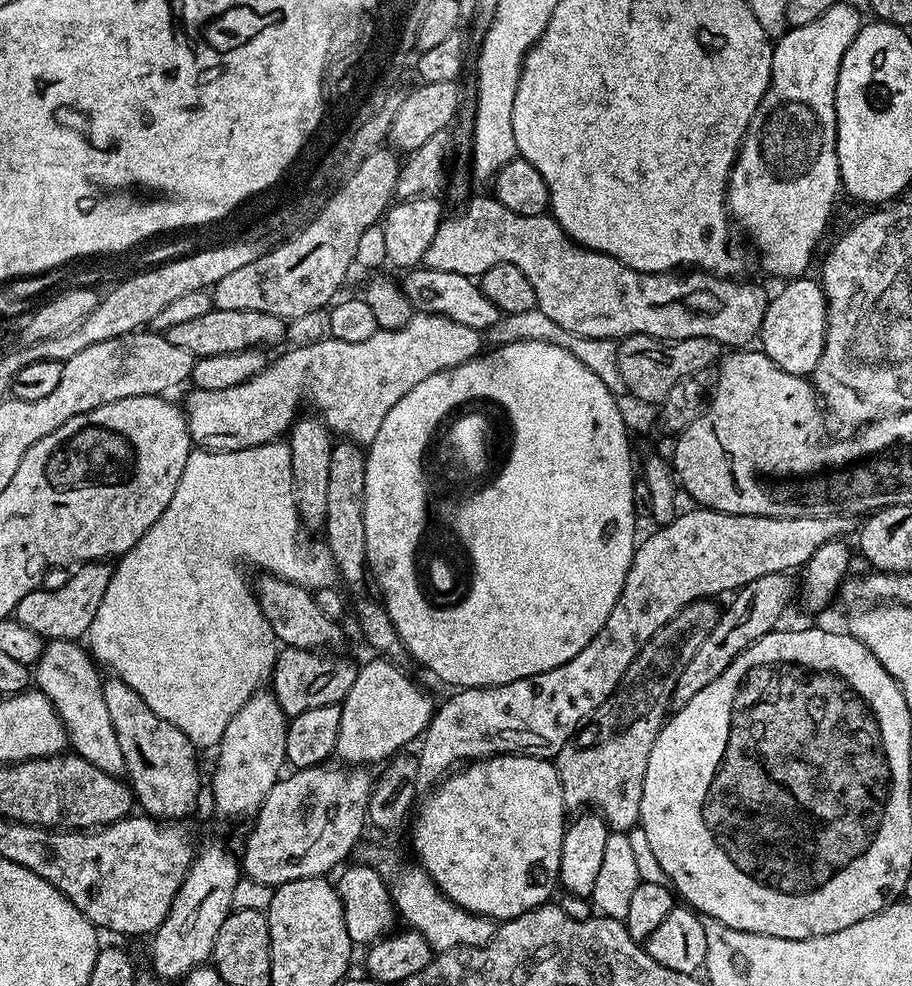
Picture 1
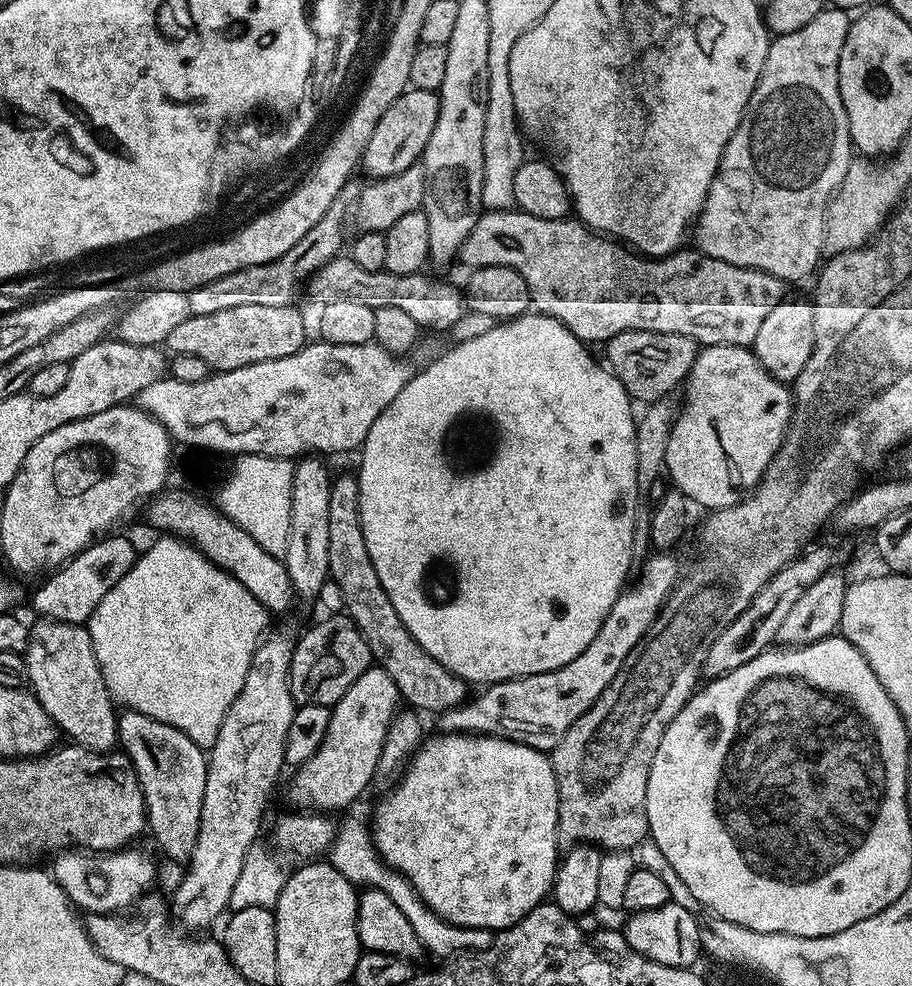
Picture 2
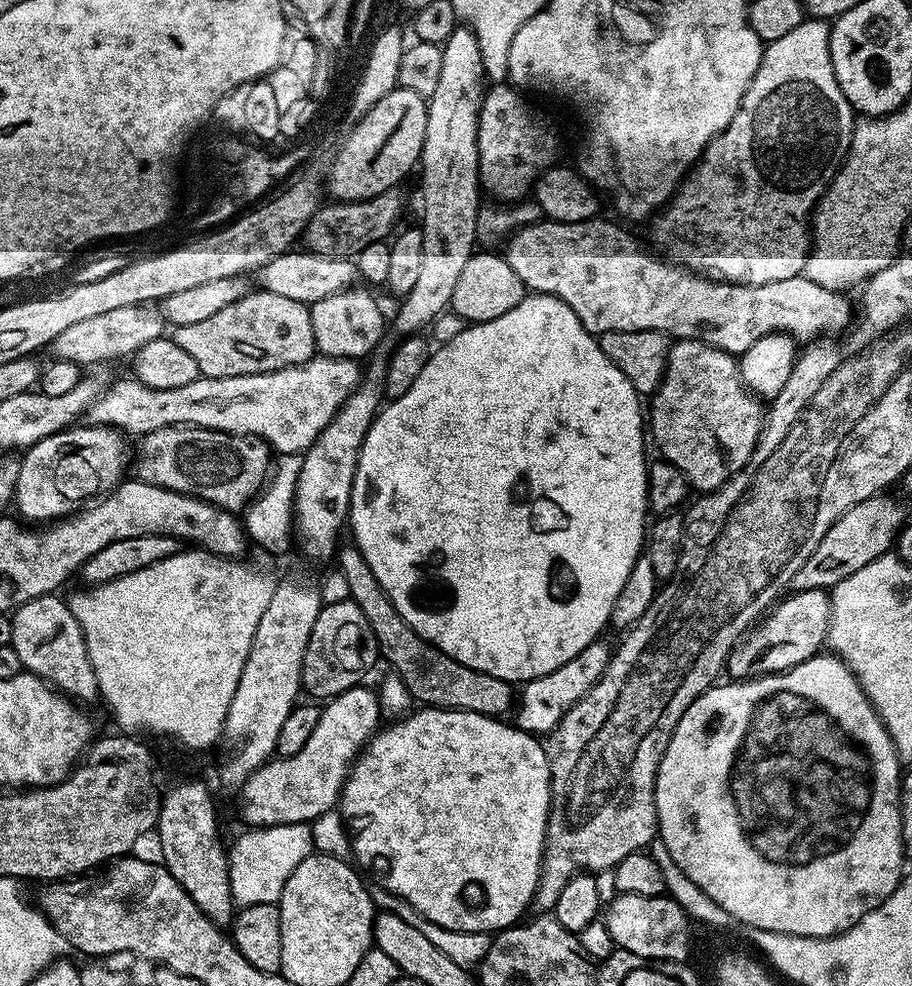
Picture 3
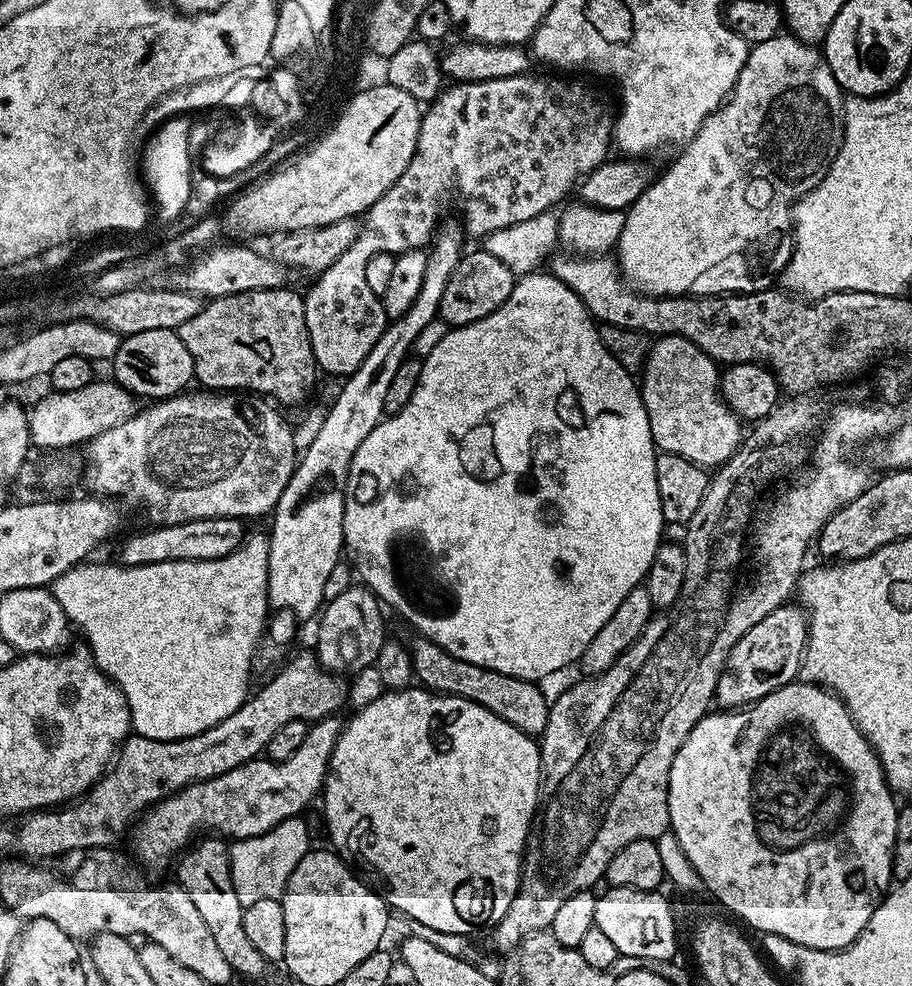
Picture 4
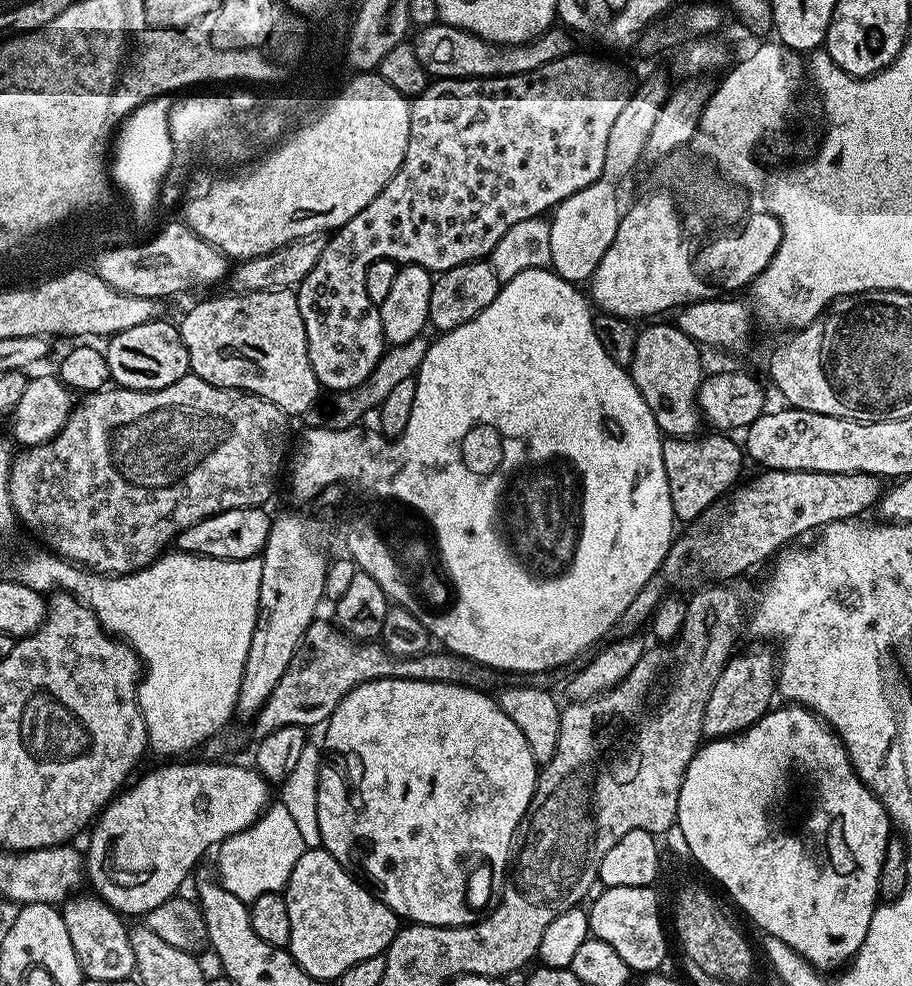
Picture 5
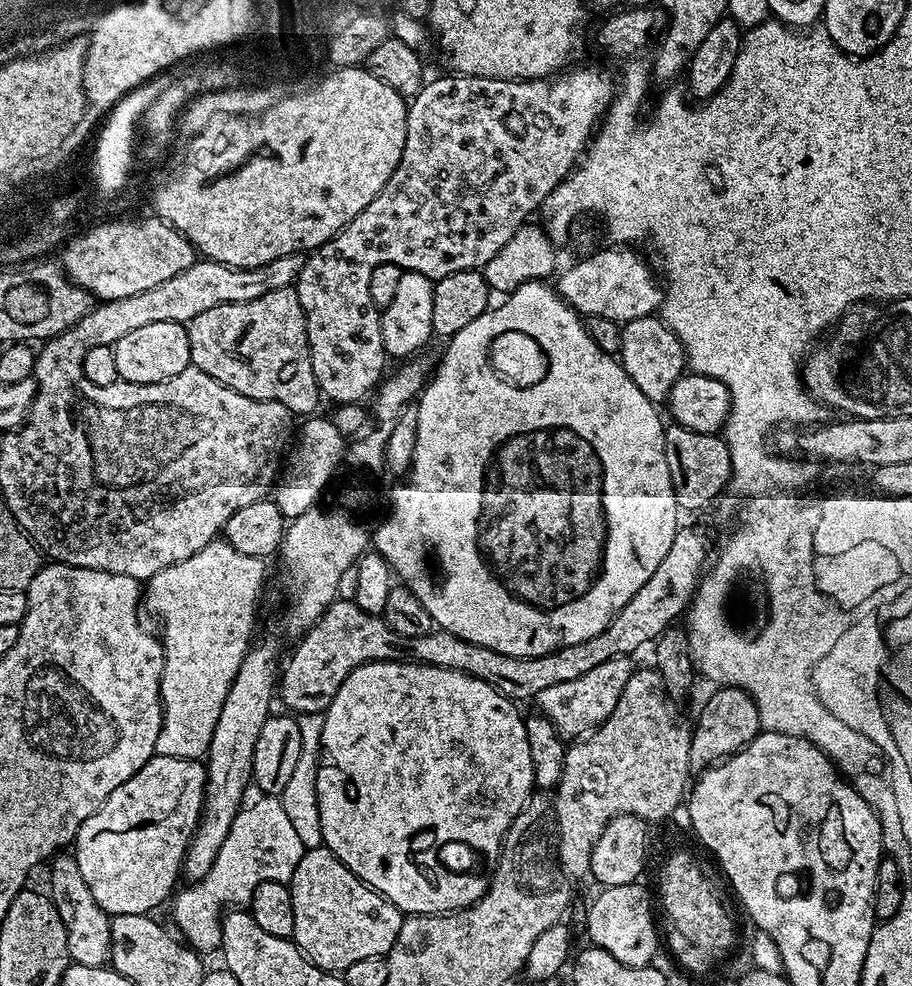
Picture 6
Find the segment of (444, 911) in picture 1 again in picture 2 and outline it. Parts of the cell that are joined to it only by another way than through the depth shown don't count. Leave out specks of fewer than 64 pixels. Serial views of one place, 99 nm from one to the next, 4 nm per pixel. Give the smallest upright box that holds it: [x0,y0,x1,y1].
[326,816,493,958]

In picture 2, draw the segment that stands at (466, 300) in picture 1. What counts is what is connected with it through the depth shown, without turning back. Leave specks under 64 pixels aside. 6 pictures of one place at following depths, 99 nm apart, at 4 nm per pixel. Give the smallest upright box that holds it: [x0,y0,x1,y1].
[306,255,466,334]

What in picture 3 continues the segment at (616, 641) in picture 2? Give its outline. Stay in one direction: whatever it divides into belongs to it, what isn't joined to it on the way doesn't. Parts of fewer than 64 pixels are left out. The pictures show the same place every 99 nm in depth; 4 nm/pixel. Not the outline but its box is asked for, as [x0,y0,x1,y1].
[514,638,610,734]

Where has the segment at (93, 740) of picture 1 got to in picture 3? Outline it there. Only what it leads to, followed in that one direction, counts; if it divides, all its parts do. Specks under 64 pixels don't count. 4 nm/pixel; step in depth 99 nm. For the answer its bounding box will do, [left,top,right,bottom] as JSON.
[10,594,99,702]

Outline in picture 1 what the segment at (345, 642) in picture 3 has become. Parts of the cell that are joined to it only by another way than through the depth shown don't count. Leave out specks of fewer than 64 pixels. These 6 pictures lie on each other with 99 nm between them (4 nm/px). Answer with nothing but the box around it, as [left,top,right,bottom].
[270,646,357,716]

